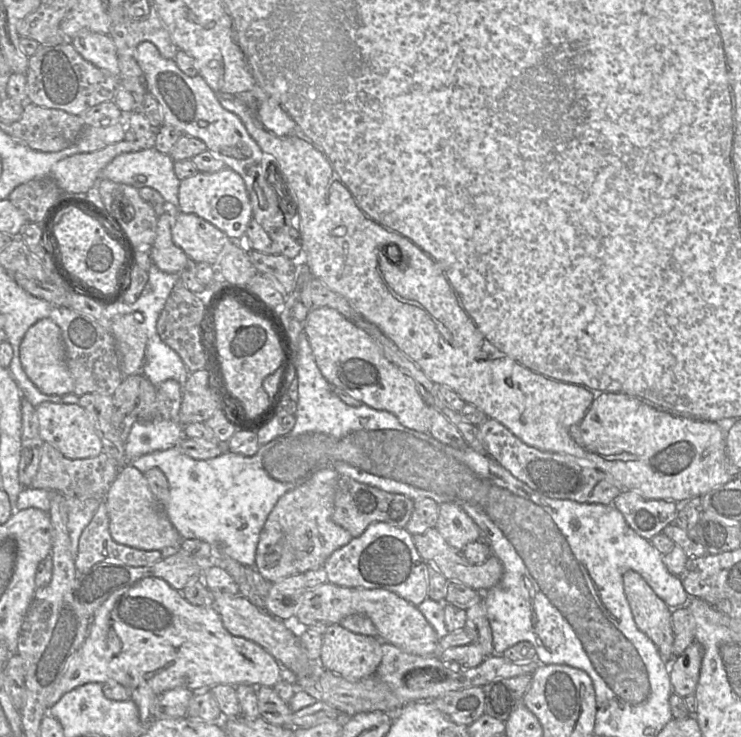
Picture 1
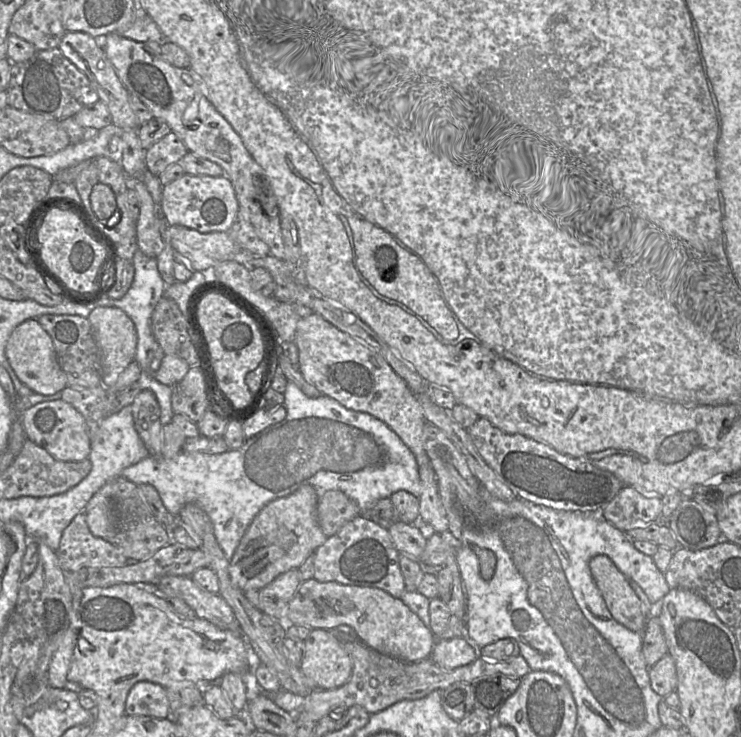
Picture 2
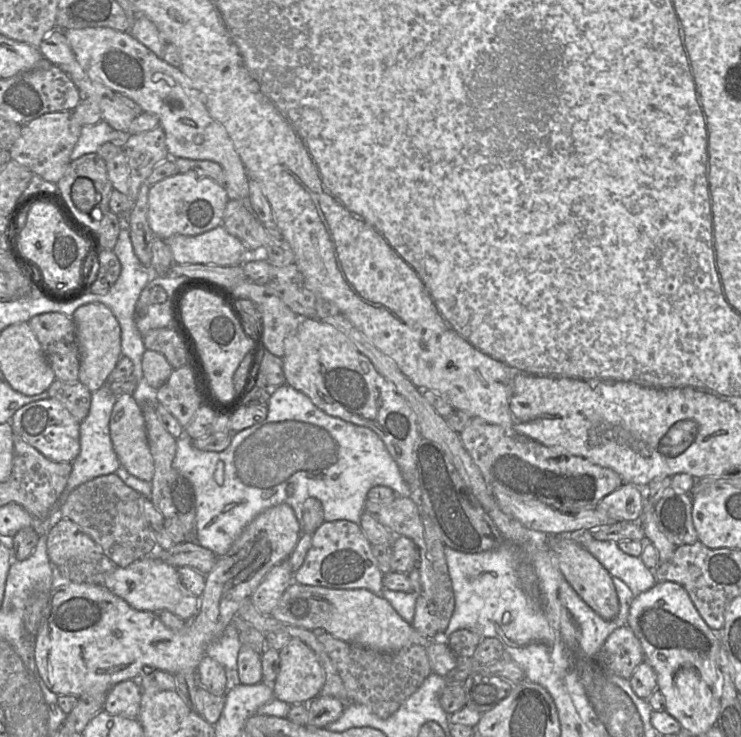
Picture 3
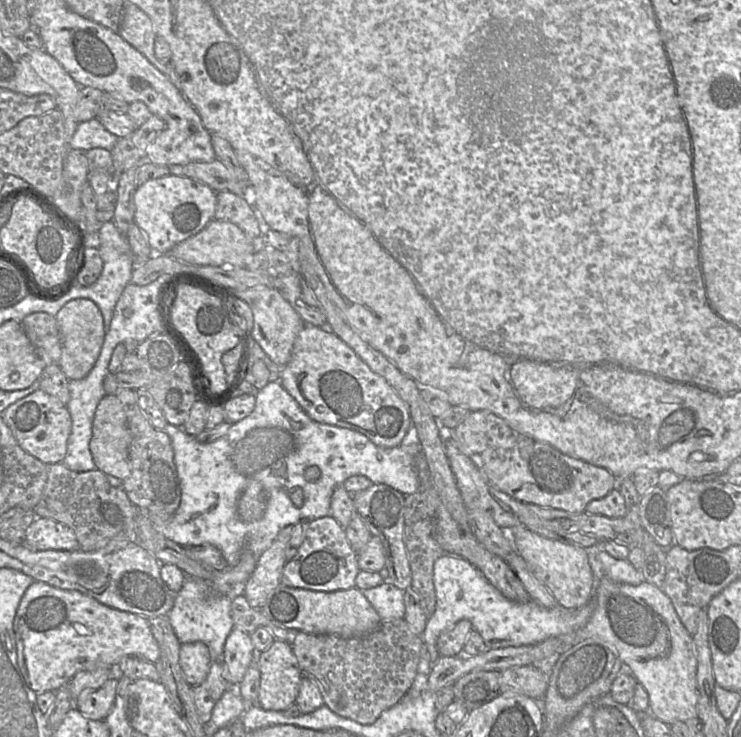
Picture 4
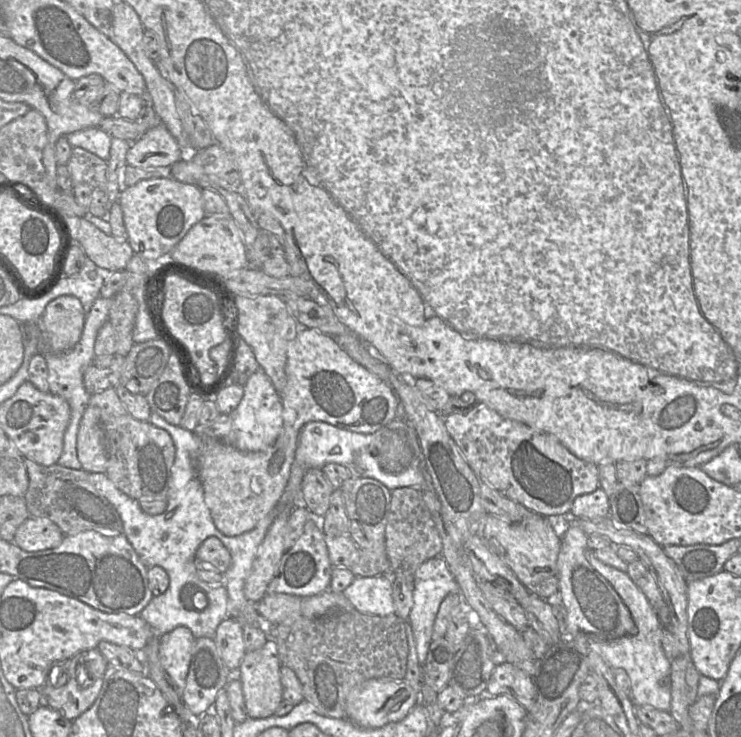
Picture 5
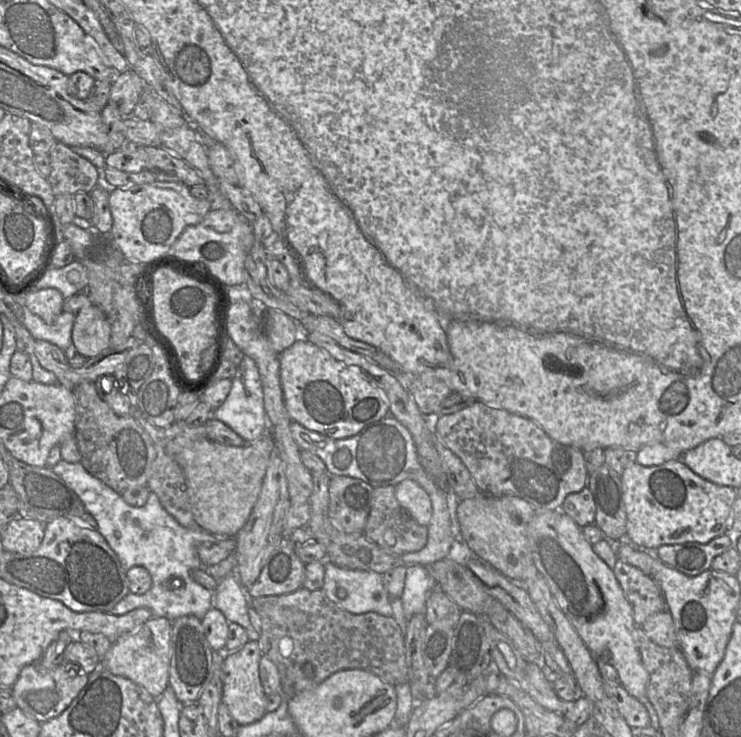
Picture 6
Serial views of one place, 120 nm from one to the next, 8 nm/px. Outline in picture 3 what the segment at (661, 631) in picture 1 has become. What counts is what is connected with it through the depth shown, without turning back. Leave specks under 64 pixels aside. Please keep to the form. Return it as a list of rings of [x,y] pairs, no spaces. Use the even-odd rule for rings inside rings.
[[[551,537],[549,546],[555,554],[558,566],[578,596],[602,618],[614,619],[619,612],[619,600],[612,576],[585,548],[566,537]]]

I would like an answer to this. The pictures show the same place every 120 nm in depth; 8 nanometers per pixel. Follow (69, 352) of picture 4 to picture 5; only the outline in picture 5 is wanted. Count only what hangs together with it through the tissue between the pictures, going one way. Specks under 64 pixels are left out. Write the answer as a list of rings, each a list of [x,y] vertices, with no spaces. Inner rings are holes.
[[[70,295],[51,300],[40,318],[47,348],[54,353],[70,350],[80,340],[87,311],[78,298]]]

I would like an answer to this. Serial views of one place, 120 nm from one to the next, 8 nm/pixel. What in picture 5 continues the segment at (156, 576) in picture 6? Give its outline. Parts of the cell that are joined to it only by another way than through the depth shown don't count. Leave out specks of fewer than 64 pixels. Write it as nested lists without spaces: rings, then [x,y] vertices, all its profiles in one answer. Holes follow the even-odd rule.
[[[89,473],[92,485],[105,496],[117,509],[123,522],[123,535],[126,536],[136,553],[147,566],[160,566],[163,568],[170,580],[168,589],[162,594],[155,595],[150,603],[141,611],[140,616],[150,625],[152,631],[159,635],[171,632],[178,626],[185,626],[192,631],[195,638],[206,637],[214,639],[219,624],[230,615],[230,606],[228,593],[224,583],[207,583],[201,580],[196,574],[194,559],[196,558],[196,549],[193,549],[192,541],[180,537],[170,529],[170,523],[166,523],[169,517],[149,516],[142,511],[144,515],[138,515],[141,507],[137,500],[122,492],[107,477],[105,473]]]

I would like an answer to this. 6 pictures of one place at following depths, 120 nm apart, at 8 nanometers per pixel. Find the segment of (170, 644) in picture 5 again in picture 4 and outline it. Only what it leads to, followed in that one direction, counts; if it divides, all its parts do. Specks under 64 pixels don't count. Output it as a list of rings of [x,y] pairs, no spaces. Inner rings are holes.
[[[203,642],[183,643],[179,652],[179,663],[187,683],[200,685],[207,677],[214,659],[209,648]]]

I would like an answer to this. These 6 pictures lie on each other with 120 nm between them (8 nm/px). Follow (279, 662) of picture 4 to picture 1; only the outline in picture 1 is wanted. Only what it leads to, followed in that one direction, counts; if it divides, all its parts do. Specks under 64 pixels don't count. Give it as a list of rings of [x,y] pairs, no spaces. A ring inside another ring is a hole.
[[[340,624],[329,625],[322,636],[318,662],[323,669],[348,681],[359,681],[374,675],[382,659],[382,641],[379,638],[355,634]]]

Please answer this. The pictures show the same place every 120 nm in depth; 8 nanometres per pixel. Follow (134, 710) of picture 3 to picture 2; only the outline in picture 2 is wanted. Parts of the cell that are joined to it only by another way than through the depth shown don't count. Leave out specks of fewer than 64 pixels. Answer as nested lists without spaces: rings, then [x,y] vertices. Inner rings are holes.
[[[148,681],[136,683],[128,693],[125,713],[127,715],[168,718],[172,708],[164,686]]]

